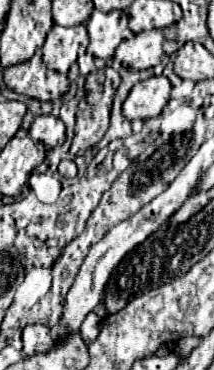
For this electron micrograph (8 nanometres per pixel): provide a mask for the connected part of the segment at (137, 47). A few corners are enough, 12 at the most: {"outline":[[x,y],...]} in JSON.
{"outline":[[153,28],[119,44],[113,60],[147,70],[163,58],[163,32]]}

